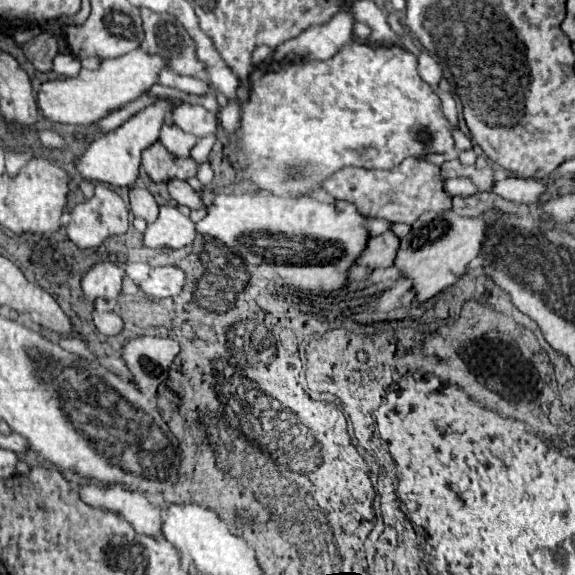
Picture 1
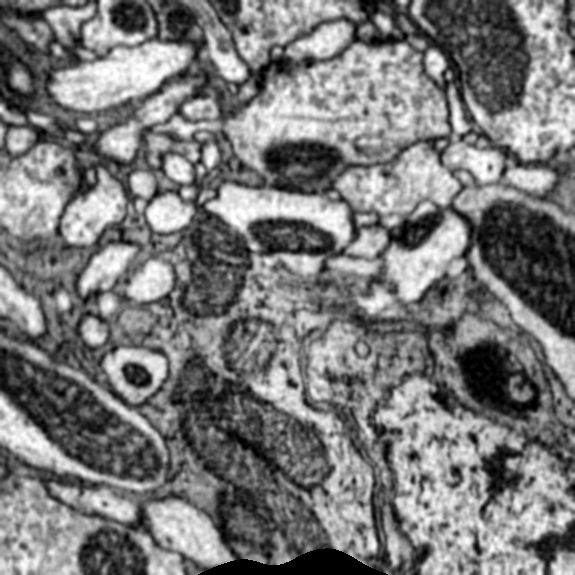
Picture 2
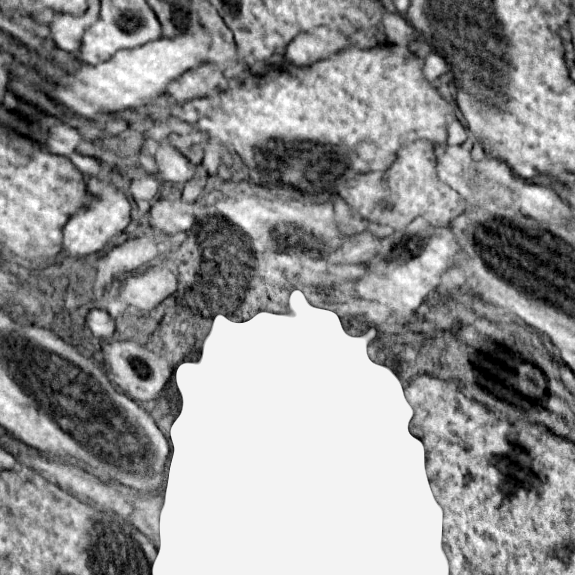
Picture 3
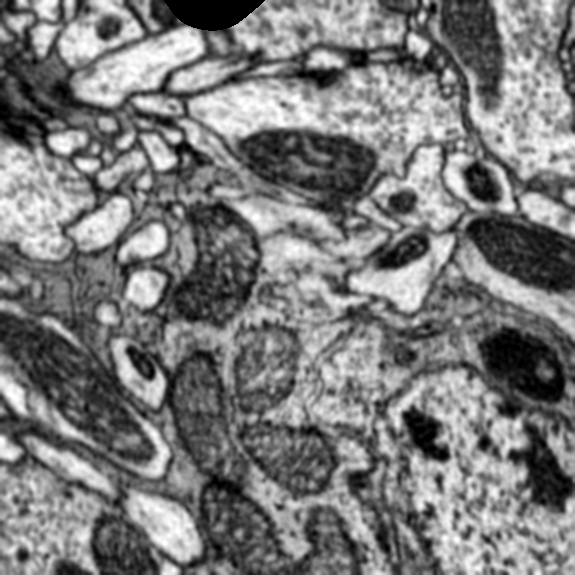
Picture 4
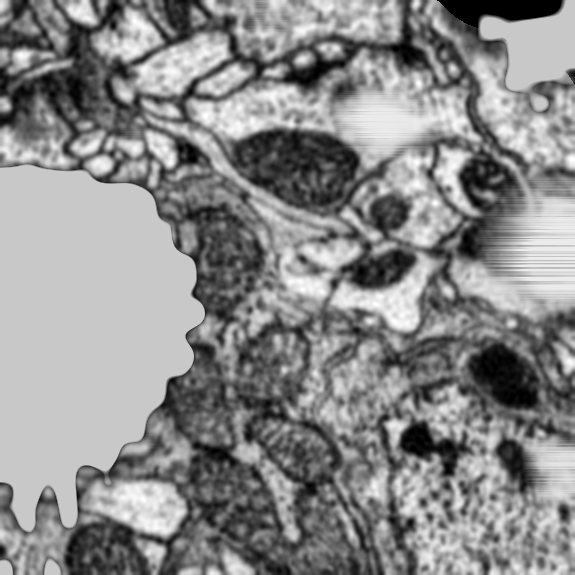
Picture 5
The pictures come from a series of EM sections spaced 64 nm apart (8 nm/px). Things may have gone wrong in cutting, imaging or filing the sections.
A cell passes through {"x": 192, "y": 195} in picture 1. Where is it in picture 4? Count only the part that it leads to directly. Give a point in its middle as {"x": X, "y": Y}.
{"x": 162, "y": 157}

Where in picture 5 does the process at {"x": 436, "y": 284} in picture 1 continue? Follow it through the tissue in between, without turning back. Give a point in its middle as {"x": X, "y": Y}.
{"x": 390, "y": 283}

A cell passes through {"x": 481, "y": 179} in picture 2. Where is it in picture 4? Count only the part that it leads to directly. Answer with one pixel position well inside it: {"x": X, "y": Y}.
{"x": 496, "y": 194}

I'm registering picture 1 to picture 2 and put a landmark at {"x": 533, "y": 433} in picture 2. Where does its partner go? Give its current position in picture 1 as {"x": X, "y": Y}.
{"x": 544, "y": 427}

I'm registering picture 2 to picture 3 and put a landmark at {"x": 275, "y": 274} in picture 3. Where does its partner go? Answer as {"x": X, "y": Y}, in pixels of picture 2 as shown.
{"x": 272, "y": 272}

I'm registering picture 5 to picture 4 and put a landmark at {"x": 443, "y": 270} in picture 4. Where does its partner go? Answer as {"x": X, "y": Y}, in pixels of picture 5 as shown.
{"x": 439, "y": 281}

